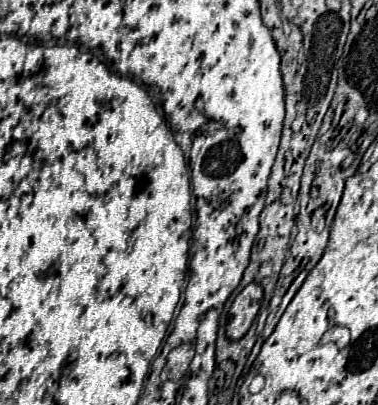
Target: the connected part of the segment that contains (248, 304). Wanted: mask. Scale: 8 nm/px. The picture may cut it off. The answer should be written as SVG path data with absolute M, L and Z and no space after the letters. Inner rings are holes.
M249 283L235 297L231 311L229 311L231 313L231 321L227 325L227 337L229 339L237 341L249 331L259 307L261 307L261 301L263 301L263 287L259 283Z

